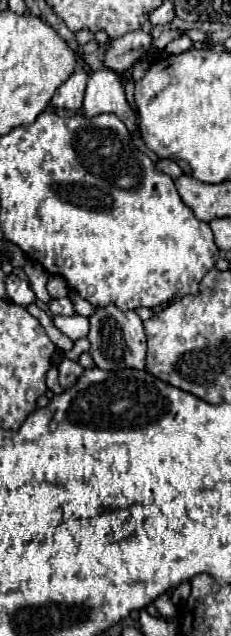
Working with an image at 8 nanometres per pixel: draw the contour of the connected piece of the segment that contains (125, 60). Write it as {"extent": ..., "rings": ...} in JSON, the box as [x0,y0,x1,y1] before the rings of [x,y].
{"extent":[103,30,153,72],"rings":[[[135,30],[109,44],[103,62],[113,70],[123,72],[129,66],[133,66],[139,58],[143,58],[151,46],[153,46],[151,36],[141,30]]]}

